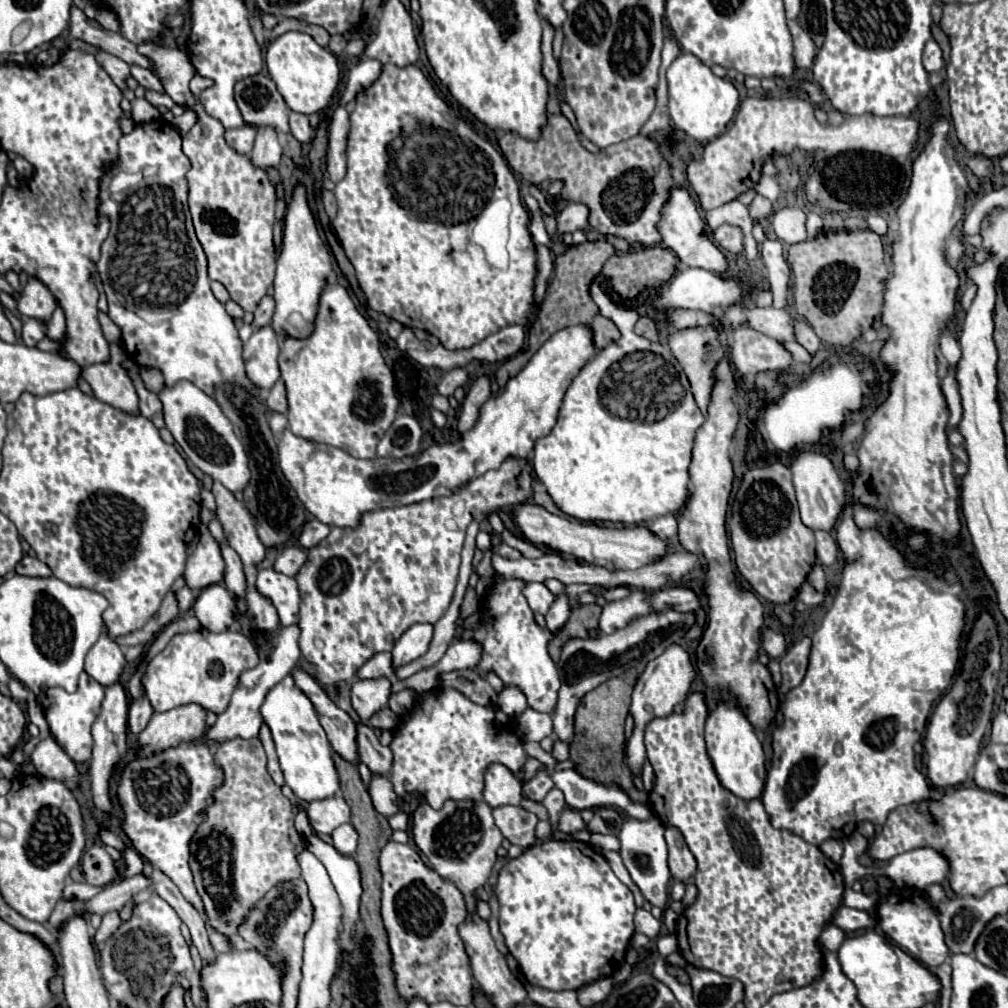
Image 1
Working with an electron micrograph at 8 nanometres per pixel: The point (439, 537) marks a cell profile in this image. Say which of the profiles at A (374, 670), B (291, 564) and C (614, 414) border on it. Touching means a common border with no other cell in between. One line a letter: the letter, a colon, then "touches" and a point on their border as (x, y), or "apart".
A: touches (370, 658)
B: touches (303, 564)
C: touches (532, 468)

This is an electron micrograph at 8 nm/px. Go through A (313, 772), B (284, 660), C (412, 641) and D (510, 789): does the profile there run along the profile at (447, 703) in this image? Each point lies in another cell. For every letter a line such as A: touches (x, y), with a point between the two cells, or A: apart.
A: apart
B: apart
C: apart
D: touches (486, 769)

